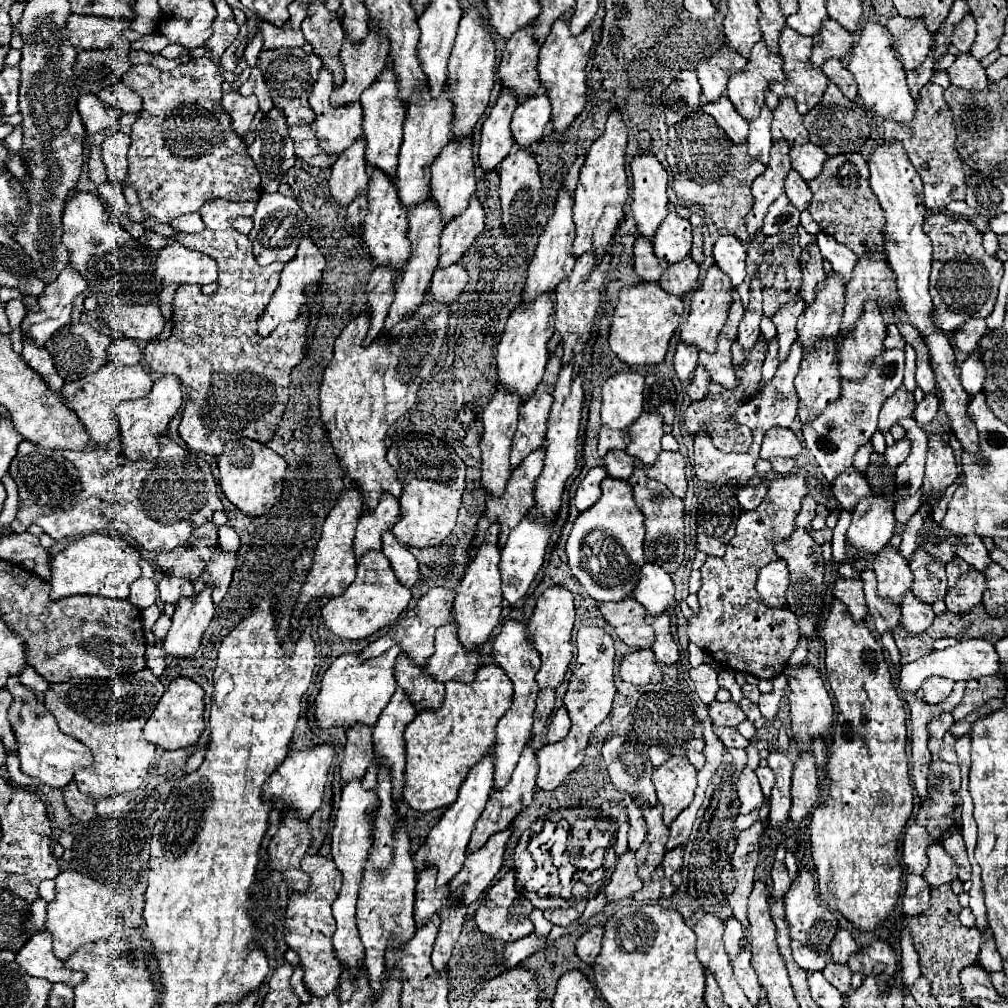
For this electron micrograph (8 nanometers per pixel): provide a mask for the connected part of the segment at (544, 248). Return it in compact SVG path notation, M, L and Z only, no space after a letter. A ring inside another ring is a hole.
M561 187L557 193L557 201L553 207L553 213L539 237L539 245L537 251L529 263L529 277L525 283L525 291L523 291L523 299L531 299L535 295L547 293L547 291L555 291L559 281L565 279L573 265L575 265L575 257L571 253L571 245L575 241L575 221L573 221L573 195L567 191L567 187Z

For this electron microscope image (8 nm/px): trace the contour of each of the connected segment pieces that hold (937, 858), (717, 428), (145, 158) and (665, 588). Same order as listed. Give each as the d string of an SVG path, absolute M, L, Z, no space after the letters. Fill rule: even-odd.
M933 843L927 849L927 855L929 855L929 865L923 871L923 879L927 879L927 883L931 887L951 883L957 877L959 865L955 863L955 859L951 855L947 855L947 851L943 849L941 843Z
M759 339L759 343L753 347L753 351L749 351L747 355L743 355L741 347L735 343L733 347L733 365L735 365L735 371L741 379L741 385L735 387L735 389L723 389L719 387L717 383L709 383L709 393L707 393L707 399L703 401L697 401L697 403L691 403L689 409L685 411L685 425L687 429L695 435L697 431L707 431L713 439L713 445L723 451L723 453L745 453L751 445L751 429L745 427L745 425L737 425L737 423L731 423L731 411L735 411L739 407L739 401L743 397L751 397L755 395L755 387L759 387L759 367L763 365L763 355L767 351L767 345ZM741 361L747 361L747 367L745 369L739 369L737 365Z
M209 57L191 59L189 63L183 63L167 73L159 71L153 65L133 65L133 69L123 75L123 83L143 99L141 119L133 125L127 155L127 183L137 189L139 205L145 213L149 213L149 219L143 221L145 229L151 229L159 223L171 223L185 213L195 213L215 199L225 199L233 203L259 199L259 171L253 159L249 159L245 141L233 131L231 117L221 107L223 81L225 79L221 67L215 65Z
M645 563L645 567L641 569L639 585L633 591L633 597L647 609L651 617L657 617L667 611L673 595L675 587L671 577L655 563Z

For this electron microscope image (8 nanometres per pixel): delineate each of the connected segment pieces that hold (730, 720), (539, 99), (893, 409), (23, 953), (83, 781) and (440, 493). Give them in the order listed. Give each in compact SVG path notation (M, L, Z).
M713 701L709 705L709 715L711 715L713 725L729 725L729 727L737 727L741 721L747 719L741 707L733 701L727 701L727 703Z
M539 91L537 95L523 99L517 105L511 121L511 131L517 145L529 147L533 141L539 141L547 131L549 119L551 119L551 101L545 91Z
M901 387L899 391L895 391L895 395L891 395L891 399L887 399L887 403L883 403L879 413L879 431L887 433L901 419L913 417L915 407L917 403L913 399L913 393Z
M49 931L33 933L17 953L15 961L29 975L49 979L51 983L67 983L69 987L75 987L85 979L81 971L67 969L63 961L53 955L53 935Z
M149 669L113 679L73 677L65 683L49 685L49 689L43 693L43 701L45 707L55 715L59 729L85 743L93 753L93 765L75 773L75 783L83 793L91 797L111 797L135 791L141 785L149 767L143 765L141 769L135 769L135 765L139 765L139 761L153 763L155 757L155 745L143 739L141 729L157 707L163 691L165 689L159 677L155 677Z
M425 481L425 495L417 507L407 507L403 519L391 529L401 545L407 547L435 547L439 545L455 527L457 513L461 507L463 481Z

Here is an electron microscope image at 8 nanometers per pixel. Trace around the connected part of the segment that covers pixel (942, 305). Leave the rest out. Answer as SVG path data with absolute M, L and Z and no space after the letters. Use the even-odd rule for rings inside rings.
M945 213L927 215L923 231L933 243L931 297L939 327L945 333L953 333L967 319L989 317L995 307L999 281L1003 277L1003 261L985 253L983 233L979 233L975 225L969 225L965 219L953 219Z

